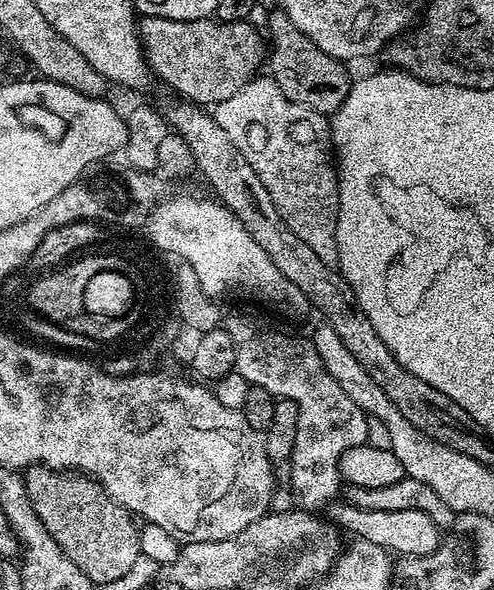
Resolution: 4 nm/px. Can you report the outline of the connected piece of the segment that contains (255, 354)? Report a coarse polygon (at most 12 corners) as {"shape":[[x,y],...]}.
{"shape":[[223,320],[235,371],[299,410],[289,484],[302,509],[340,488],[370,419],[312,339]]}

